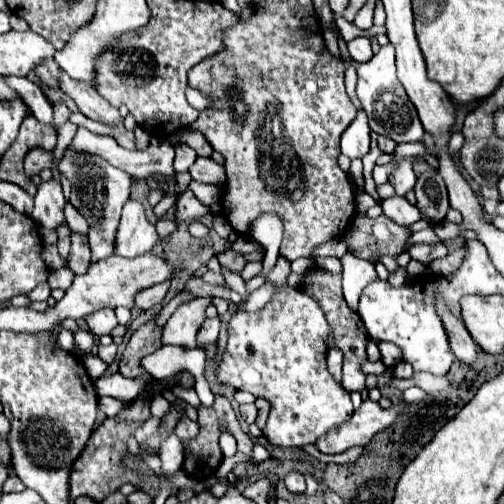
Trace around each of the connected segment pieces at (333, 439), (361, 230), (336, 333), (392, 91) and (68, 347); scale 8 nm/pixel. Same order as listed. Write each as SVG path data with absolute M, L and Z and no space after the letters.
M367 399L353 413L353 417L345 425L341 425L341 429L335 429L333 433L329 433L329 437L321 437L321 441L317 441L317 447L327 455L337 455L357 445L365 447L377 433L391 427L405 411L405 403L381 409L379 403Z
M357 215L347 229L349 251L361 259L375 259L379 255L399 255L411 231L397 225L385 215L369 219Z
M315 267L315 271L309 271L303 275L301 291L317 297L319 305L325 309L325 315L329 317L329 323L333 325L333 337L329 339L329 347L339 347L343 351L343 381L341 383L343 383L345 391L349 391L349 393L363 391L365 389L365 375L361 373L359 365L367 359L365 343L369 337L365 333L365 325L361 325L361 319L357 317L357 313L351 311L343 301L341 281L331 281L331 277L325 271Z
M385 45L379 49L379 53L373 55L371 61L360 63L352 60L351 64L359 73L359 83L357 83L357 97L369 117L369 127L379 133L385 135L389 139L393 139L395 143L413 143L413 141L421 141L425 135L425 129L417 117L417 111L413 109L413 103L409 101L409 97L405 97L405 91L397 79L395 73L395 49L393 45Z
M62 329L59 332L57 343L59 343L59 347L61 347L61 349L71 353L74 349L73 333L67 329Z

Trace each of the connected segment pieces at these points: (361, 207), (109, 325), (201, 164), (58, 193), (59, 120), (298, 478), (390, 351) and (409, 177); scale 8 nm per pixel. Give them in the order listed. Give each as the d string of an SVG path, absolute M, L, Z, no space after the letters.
M365 192L356 197L355 203L357 211L362 214L366 214L371 207L377 204L375 199Z
M103 307L91 315L83 317L87 327L97 333L97 335L109 335L113 327L117 327L117 319L115 319L115 311L109 307Z
M197 157L197 161L189 169L189 173L199 183L219 183L219 179L225 179L223 167L205 157Z
M57 179L41 181L39 191L35 195L35 209L33 209L33 219L49 229L57 229L65 219L63 219L63 207L65 207L65 195L63 187Z
M55 103L53 105L53 117L56 127L61 127L66 123L71 115L71 109L65 103Z
M289 471L283 481L291 493L303 493L305 491L305 479L299 471Z
M379 342L378 347L381 353L381 361L387 367L392 367L402 360L401 350L395 344L389 342Z
M405 159L399 163L397 171L389 177L389 183L395 187L395 193L405 197L415 187L415 173L411 169L411 161Z

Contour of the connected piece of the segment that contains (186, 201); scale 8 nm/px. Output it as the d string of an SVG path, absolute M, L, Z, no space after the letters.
M187 189L179 197L179 201L175 205L175 217L177 217L177 221L193 221L193 219L199 219L203 215L207 215L207 207Z

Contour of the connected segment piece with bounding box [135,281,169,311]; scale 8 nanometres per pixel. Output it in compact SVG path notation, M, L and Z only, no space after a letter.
M169 281L161 283L161 285L153 285L153 287L147 287L147 289L141 289L137 295L135 295L135 307L139 307L141 311L147 311L151 309L153 305L161 303L165 293L169 289Z

